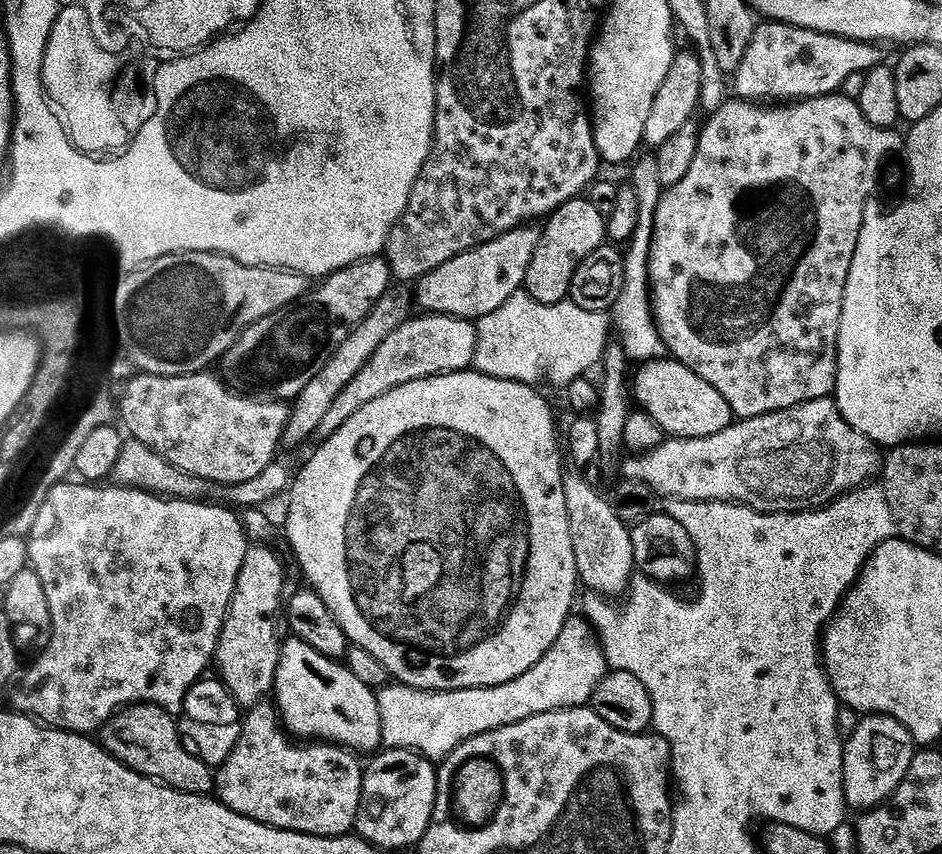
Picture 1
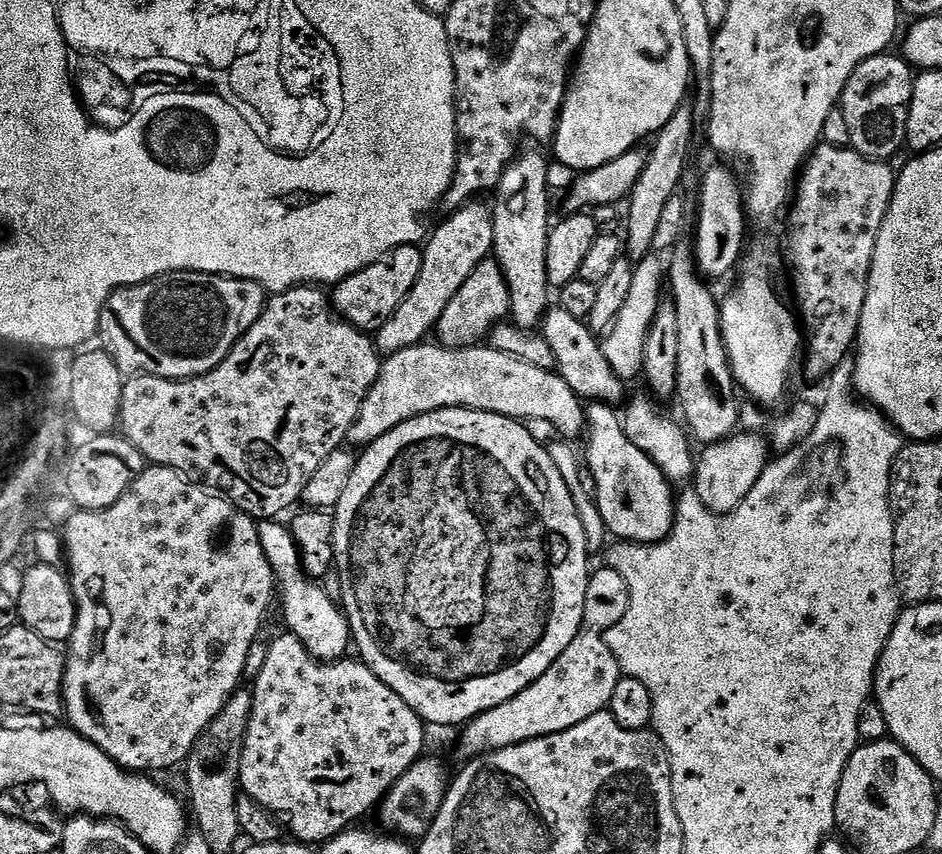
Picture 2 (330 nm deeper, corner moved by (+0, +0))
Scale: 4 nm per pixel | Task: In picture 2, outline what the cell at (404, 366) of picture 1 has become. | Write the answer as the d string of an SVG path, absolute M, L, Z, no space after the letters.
M495 258L486 259L476 267L474 274L470 274L470 278L466 278L462 290L454 294L450 306L446 306L438 325L439 343L445 348L479 345L483 341L480 339L483 336L485 339L509 315L511 307L510 290L499 262Z

